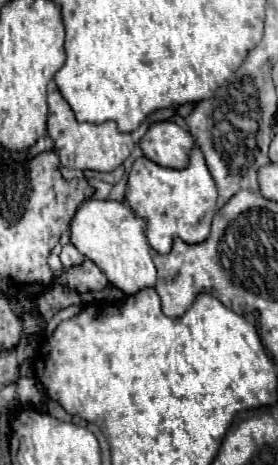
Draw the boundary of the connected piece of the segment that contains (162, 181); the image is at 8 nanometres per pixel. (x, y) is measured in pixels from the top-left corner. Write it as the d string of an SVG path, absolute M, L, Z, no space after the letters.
M200 148L190 152L190 164L182 170L162 168L146 156L140 156L128 174L126 202L138 216L148 220L148 242L160 254L168 254L172 250L174 238L180 238L186 244L200 244L208 238L210 222L216 212L216 196L216 184L206 168Z

